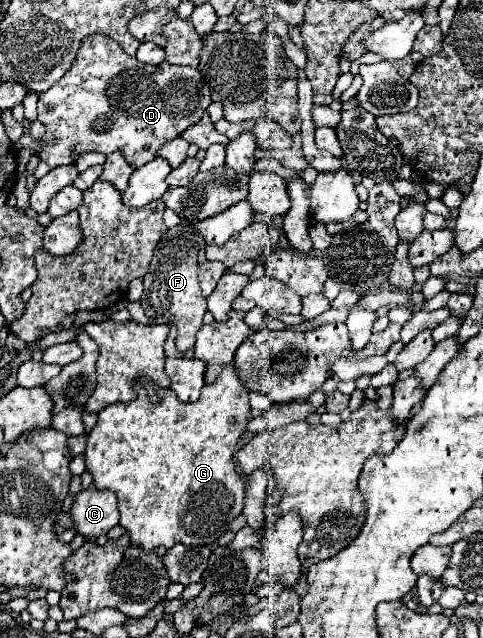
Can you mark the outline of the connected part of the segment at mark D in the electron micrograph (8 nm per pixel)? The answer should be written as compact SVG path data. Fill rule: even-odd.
M94 33L82 41L82 47L66 75L38 99L38 121L46 127L38 157L54 169L60 165L74 165L80 155L90 151L104 155L120 151L132 167L142 167L156 157L162 143L176 139L186 131L186 127L198 123L210 103L210 87L196 67L180 67L166 61L160 65L144 65L136 57L126 55L126 51L122 51L122 47L110 37Z

